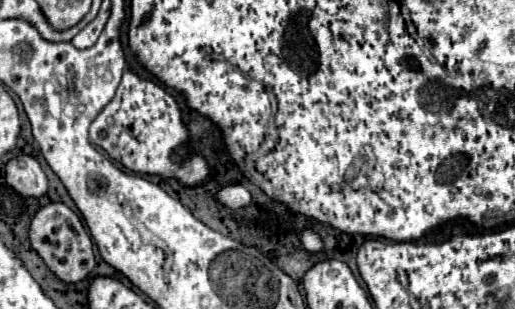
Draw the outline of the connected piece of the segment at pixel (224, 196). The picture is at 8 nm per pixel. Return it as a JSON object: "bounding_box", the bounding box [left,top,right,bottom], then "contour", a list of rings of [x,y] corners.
{"bounding_box":[217,184,251,210],"contour":[[[231,184],[231,186],[225,186],[225,188],[217,194],[217,200],[219,200],[221,204],[225,204],[227,208],[231,208],[231,210],[238,210],[251,204],[251,194],[244,186]]]}

